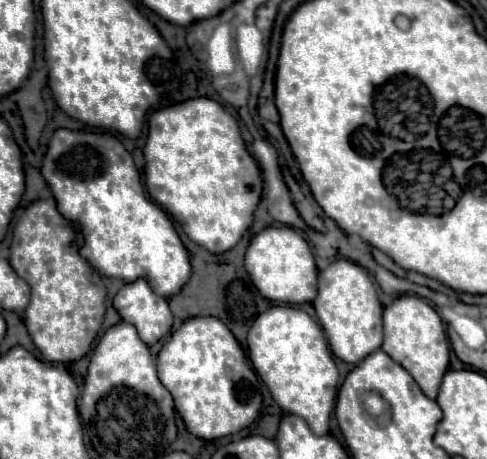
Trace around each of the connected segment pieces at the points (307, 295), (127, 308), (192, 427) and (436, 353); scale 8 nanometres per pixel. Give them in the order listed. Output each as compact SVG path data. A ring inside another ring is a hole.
M271 226L261 230L245 252L245 270L255 288L273 302L303 304L313 302L317 294L317 268L309 244L287 226Z
M143 278L125 284L117 292L113 306L125 322L131 322L137 328L139 338L147 346L153 346L171 330L173 314L167 300L157 296Z
M213 316L189 318L163 344L157 356L159 380L171 392L187 430L203 440L229 436L249 426L261 408L261 388L239 342Z
M401 296L383 312L383 350L403 366L419 384L423 394L431 400L437 398L441 378L449 366L449 340L439 314L431 304L419 296Z

